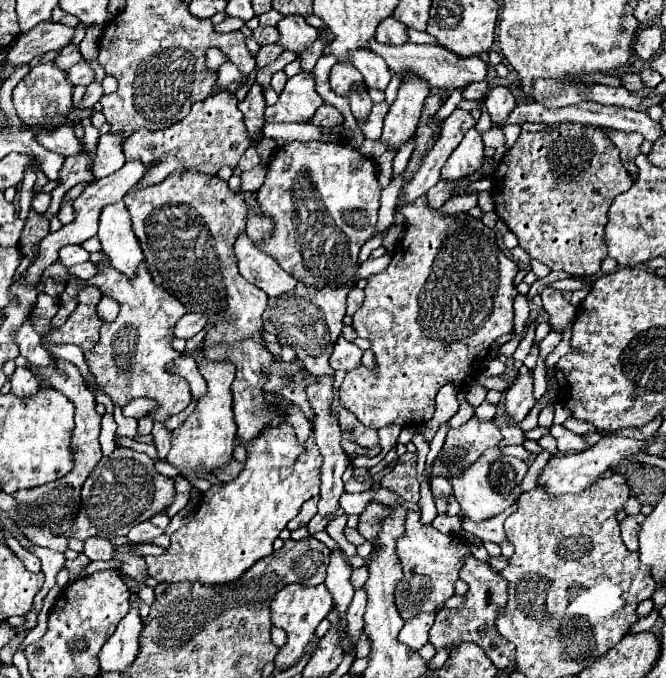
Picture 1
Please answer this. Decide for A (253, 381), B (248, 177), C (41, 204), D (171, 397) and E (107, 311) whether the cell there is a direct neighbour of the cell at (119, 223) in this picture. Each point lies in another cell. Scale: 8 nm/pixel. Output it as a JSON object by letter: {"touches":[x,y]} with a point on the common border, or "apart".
{"A":{"touches":[134,230]},"B":"apart","C":"apart","D":{"touches":[120,272]},"E":"apart"}

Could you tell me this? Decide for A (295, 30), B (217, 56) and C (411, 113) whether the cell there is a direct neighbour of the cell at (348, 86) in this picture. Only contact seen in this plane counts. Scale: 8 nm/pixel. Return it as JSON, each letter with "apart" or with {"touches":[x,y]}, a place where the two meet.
{"A":"apart","B":"apart","C":"apart"}

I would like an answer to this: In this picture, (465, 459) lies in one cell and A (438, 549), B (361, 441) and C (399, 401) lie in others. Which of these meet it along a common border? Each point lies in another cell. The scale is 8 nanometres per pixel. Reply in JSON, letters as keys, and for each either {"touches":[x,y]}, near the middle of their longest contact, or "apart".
{"A":"apart","B":"apart","C":"apart"}

